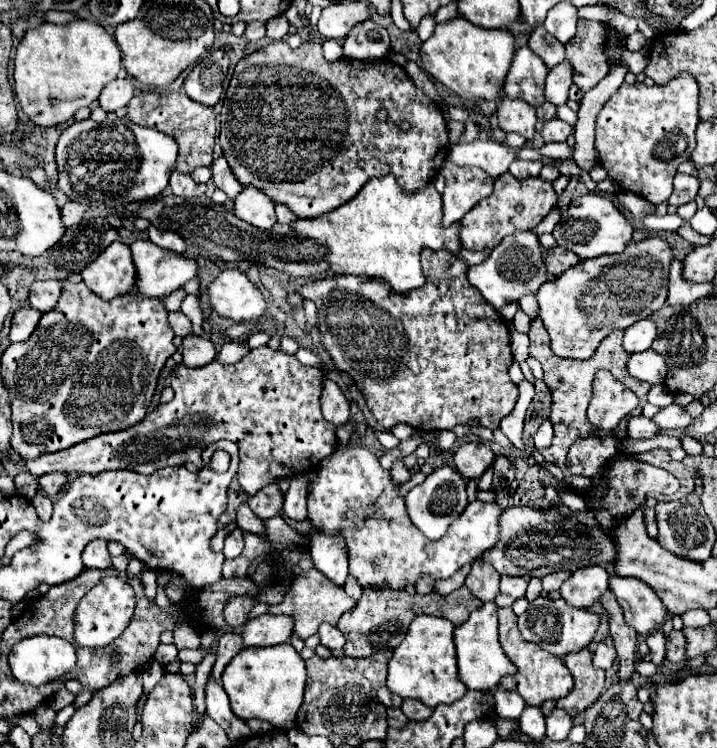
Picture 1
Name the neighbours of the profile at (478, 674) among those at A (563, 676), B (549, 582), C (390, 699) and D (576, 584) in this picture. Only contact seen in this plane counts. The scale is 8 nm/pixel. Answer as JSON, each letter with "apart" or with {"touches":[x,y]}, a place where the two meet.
{"A":{"touches":[504,650]},"B":"apart","C":"apart","D":"apart"}

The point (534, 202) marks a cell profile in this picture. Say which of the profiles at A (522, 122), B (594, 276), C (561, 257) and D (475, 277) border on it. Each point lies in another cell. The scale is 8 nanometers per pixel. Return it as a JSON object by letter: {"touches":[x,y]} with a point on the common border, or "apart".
{"A":"apart","B":"apart","C":"apart","D":{"touches":[512,233]}}

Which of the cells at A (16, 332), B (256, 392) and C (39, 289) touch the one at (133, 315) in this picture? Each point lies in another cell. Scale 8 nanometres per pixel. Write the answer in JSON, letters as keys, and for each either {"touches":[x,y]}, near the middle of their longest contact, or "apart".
{"A":{"touches":[32,332]},"B":{"touches":[83,441]},"C":{"touches":[56,300]}}

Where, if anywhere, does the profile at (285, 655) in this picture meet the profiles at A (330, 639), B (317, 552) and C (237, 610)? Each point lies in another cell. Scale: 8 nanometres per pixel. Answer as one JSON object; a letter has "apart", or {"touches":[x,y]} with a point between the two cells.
{"A":"apart","B":"apart","C":"apart"}

